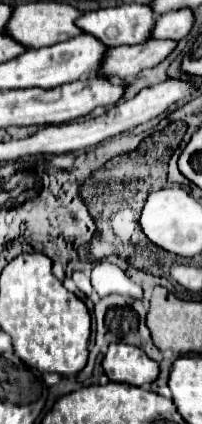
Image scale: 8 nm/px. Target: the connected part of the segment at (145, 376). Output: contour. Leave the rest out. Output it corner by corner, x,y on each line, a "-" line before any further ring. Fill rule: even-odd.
114,343
104,355
102,367
110,381
128,385
148,385
158,379
158,363
152,361
144,351
134,345

